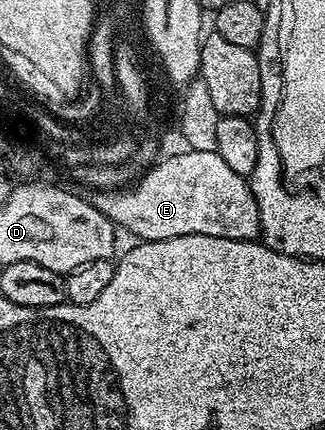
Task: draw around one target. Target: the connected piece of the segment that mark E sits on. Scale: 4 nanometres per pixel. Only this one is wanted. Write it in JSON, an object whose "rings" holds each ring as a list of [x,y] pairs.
{"rings":[[[193,149],[184,152],[177,153],[166,161],[158,160],[141,174],[136,183],[128,187],[94,192],[91,197],[93,206],[103,215],[107,215],[114,226],[122,230],[125,228],[141,241],[171,239],[179,235],[211,235],[219,239],[235,239],[236,241],[258,240],[261,236],[259,207],[255,203],[248,180],[240,177],[235,171],[231,171],[231,167],[223,163],[223,159],[217,152]]]}

